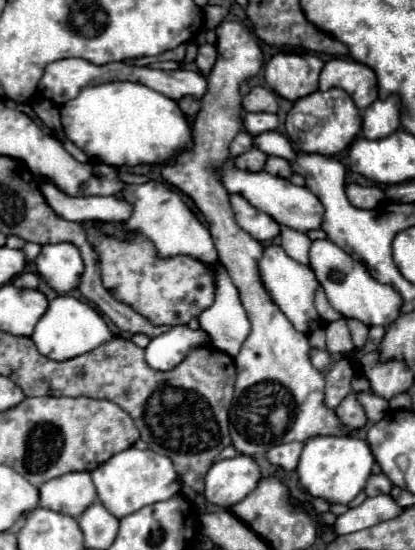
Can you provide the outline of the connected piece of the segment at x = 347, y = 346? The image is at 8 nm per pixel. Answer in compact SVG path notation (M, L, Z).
M347 318L333 320L325 326L327 332L327 350L331 354L349 354L355 346L351 342L351 334L347 328Z

